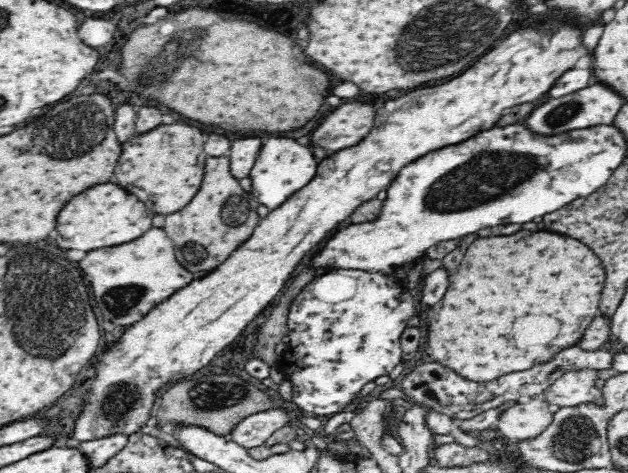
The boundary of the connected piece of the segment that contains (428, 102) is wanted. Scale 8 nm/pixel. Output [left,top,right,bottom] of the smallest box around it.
[73,18,589,442]

